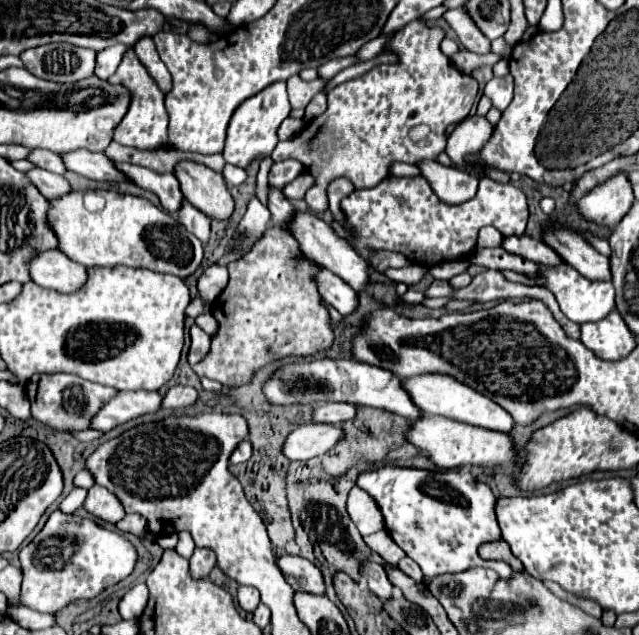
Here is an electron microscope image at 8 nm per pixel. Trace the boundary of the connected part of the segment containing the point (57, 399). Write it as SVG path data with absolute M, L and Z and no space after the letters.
M42 373L26 381L26 395L32 403L32 419L50 425L52 429L62 433L90 429L90 421L96 417L100 407L114 397L114 393L118 393L118 389L98 385L70 373Z

